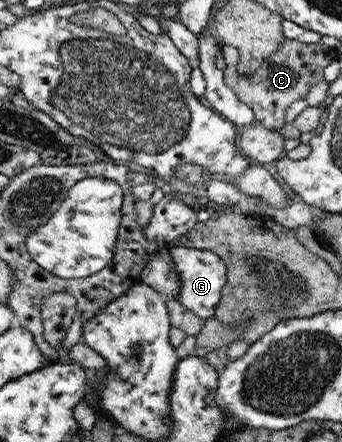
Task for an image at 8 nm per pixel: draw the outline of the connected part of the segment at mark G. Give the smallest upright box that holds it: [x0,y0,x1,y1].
[169,245,228,320]

